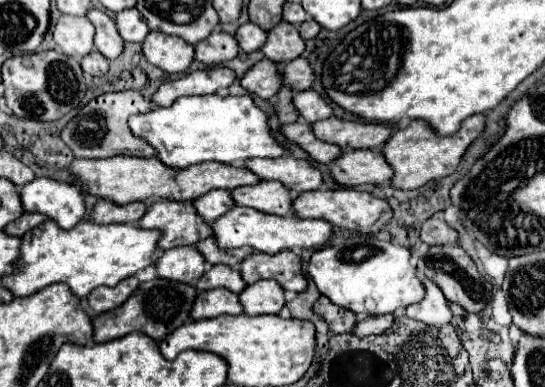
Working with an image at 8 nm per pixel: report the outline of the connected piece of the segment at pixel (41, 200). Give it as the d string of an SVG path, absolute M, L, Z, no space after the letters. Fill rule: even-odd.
M34 178L20 190L26 212L40 212L58 222L62 228L74 228L84 212L84 192L76 184L58 182L52 178Z

